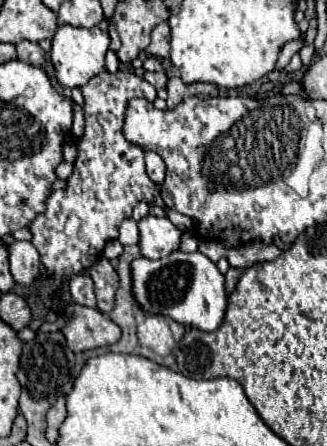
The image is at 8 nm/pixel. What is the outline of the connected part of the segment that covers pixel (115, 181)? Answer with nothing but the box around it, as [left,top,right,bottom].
[31,71,157,277]

